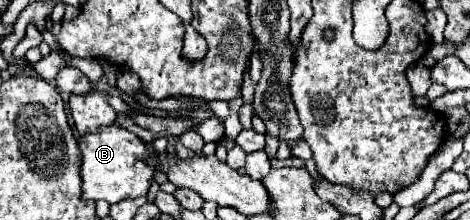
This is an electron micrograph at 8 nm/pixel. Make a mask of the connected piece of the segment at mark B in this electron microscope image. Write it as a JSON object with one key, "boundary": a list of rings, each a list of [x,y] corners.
{"boundary":[[[110,125],[100,129],[100,133],[80,137],[78,145],[82,149],[82,199],[104,199],[108,203],[118,203],[122,199],[146,197],[156,169],[150,161],[146,161],[150,147],[138,135],[120,125]]]}

